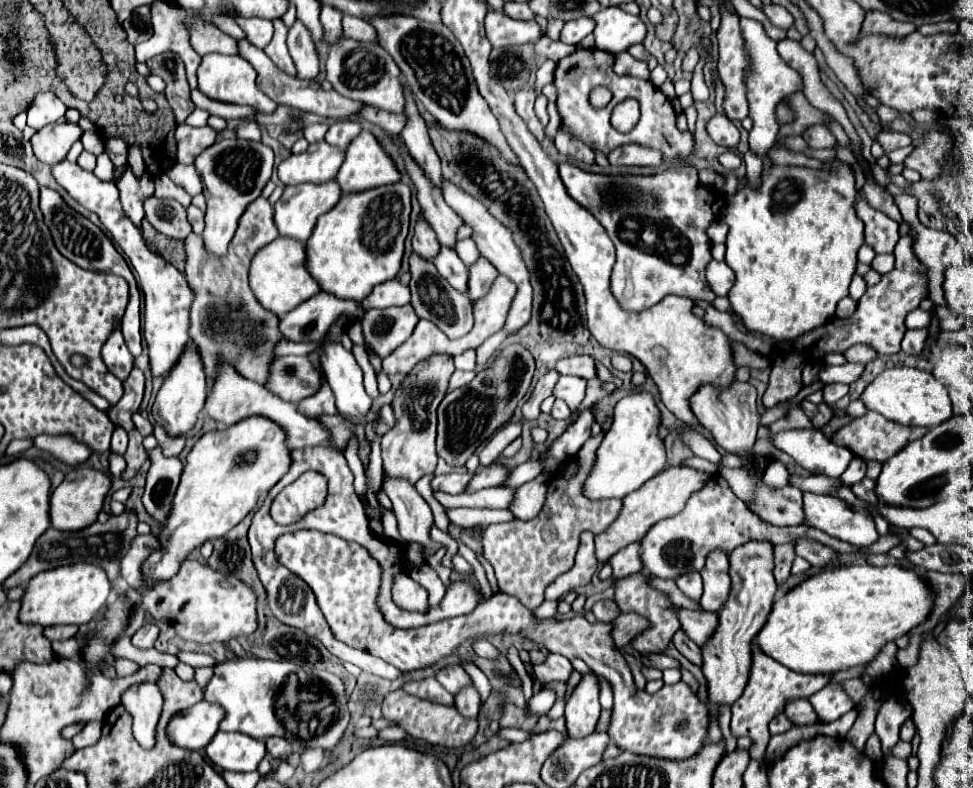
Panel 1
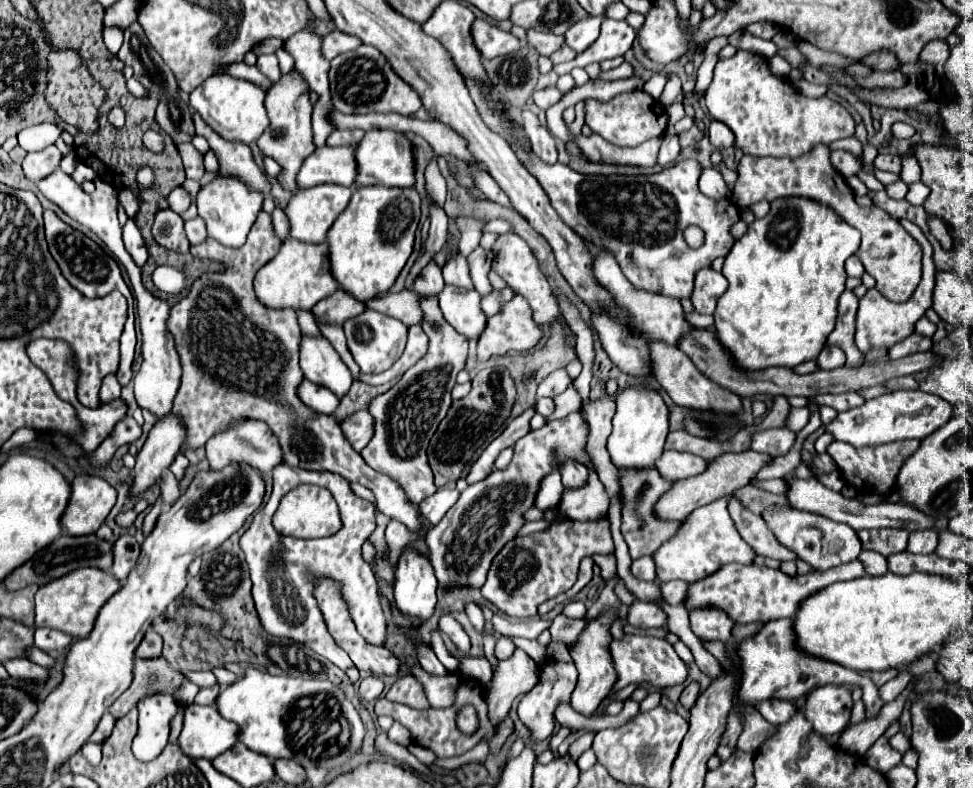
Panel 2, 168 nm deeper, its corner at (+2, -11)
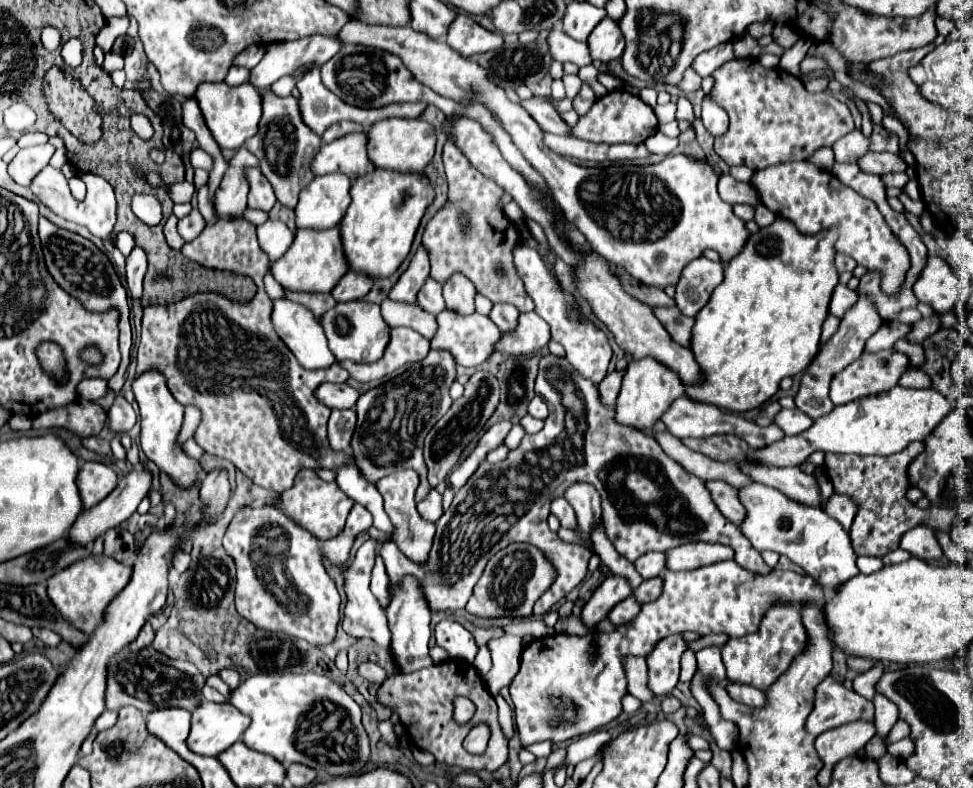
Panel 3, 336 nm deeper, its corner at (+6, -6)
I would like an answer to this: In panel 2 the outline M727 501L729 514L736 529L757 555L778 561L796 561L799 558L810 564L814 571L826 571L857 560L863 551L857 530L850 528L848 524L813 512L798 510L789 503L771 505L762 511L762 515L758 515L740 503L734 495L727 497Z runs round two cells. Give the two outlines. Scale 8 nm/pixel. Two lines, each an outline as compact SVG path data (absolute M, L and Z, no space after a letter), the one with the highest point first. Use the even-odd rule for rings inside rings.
M734 495L727 497L729 514L736 525L744 542L757 552L757 555L766 556L778 561L796 561L796 555L784 548L772 535L762 515L754 514L747 506L740 503Z
M789 503L765 508L762 511L762 519L765 520L772 535L776 537L776 541L792 551L797 559L810 564L814 571L826 571L849 564L857 560L858 555L863 551L857 530L850 528L848 524L836 522L813 512L798 510Z

